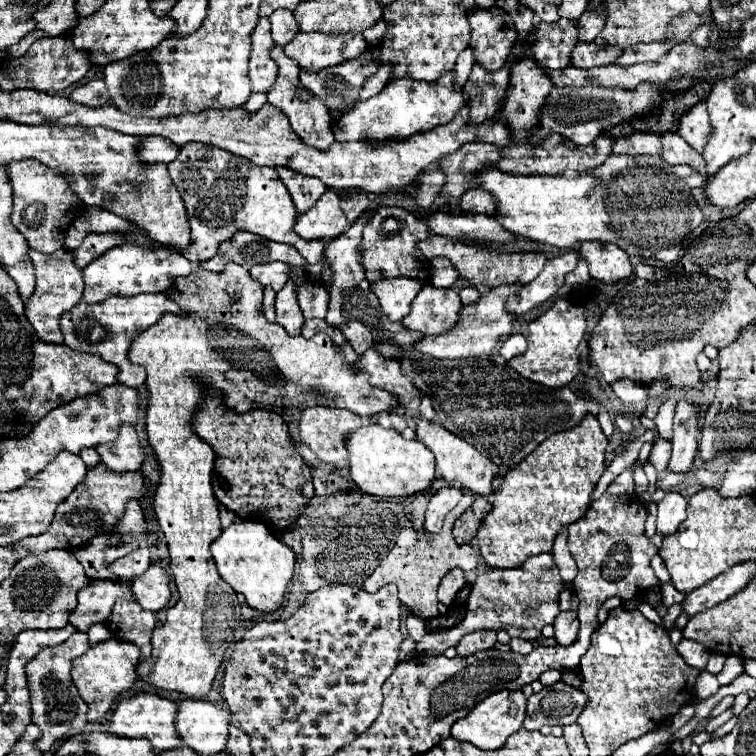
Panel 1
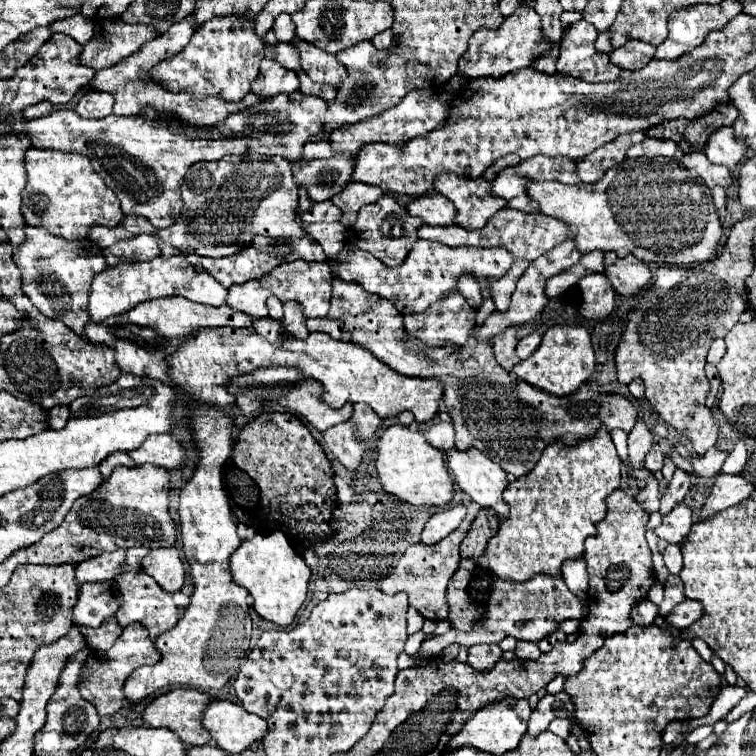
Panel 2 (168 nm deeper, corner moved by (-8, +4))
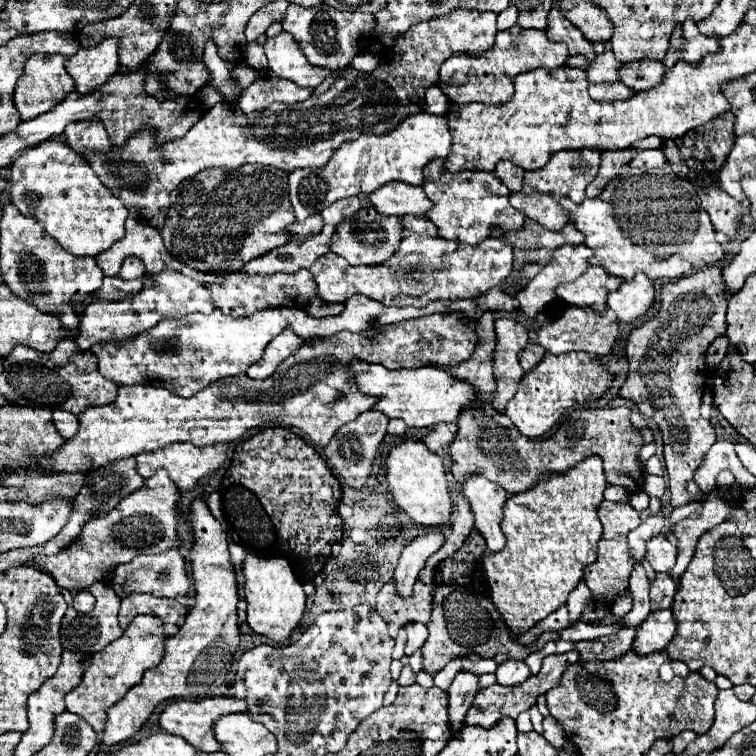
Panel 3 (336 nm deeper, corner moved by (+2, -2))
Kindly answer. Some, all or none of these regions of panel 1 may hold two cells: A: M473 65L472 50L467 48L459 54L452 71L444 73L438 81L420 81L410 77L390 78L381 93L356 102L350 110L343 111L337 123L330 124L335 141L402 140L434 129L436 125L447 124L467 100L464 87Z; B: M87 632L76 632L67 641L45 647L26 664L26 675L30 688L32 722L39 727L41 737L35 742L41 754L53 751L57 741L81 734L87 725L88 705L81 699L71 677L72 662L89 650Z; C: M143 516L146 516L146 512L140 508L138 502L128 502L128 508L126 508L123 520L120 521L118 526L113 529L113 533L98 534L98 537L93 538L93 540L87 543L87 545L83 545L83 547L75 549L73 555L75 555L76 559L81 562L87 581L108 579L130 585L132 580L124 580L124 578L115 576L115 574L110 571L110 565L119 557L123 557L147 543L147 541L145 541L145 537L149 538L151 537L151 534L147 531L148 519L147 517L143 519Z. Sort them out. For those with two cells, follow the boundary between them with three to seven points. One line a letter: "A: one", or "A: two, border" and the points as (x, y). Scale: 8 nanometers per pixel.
A: two, border (452, 70), (453, 87), (463, 92)
B: one
C: one

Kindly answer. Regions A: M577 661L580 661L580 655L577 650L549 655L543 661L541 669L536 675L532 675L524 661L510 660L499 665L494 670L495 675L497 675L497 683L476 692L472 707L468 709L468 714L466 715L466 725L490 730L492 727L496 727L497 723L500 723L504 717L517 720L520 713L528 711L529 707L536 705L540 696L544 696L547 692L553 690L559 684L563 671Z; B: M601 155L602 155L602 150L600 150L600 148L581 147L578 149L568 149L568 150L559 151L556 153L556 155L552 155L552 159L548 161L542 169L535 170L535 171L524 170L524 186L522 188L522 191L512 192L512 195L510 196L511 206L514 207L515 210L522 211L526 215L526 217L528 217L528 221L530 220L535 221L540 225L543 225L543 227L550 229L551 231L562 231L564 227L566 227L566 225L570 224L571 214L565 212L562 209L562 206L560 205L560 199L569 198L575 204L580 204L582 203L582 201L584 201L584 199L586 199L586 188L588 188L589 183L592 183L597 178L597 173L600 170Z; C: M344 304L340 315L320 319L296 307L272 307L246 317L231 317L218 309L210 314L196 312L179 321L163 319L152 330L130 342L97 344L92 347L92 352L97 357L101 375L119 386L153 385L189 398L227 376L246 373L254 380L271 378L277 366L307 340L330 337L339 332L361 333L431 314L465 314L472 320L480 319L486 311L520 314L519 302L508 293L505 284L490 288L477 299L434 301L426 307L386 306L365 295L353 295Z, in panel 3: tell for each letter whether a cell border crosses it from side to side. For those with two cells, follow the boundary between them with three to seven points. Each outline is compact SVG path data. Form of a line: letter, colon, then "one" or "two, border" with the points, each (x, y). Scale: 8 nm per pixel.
A: two, border (531, 676), (519, 685), (507, 686), (497, 683)
B: one
C: two, border (303, 341), (288, 327), (285, 328), (264, 349), (260, 358), (245, 370), (246, 372)

